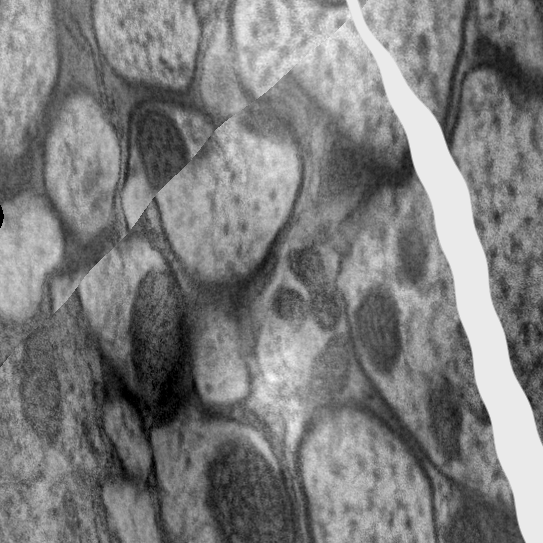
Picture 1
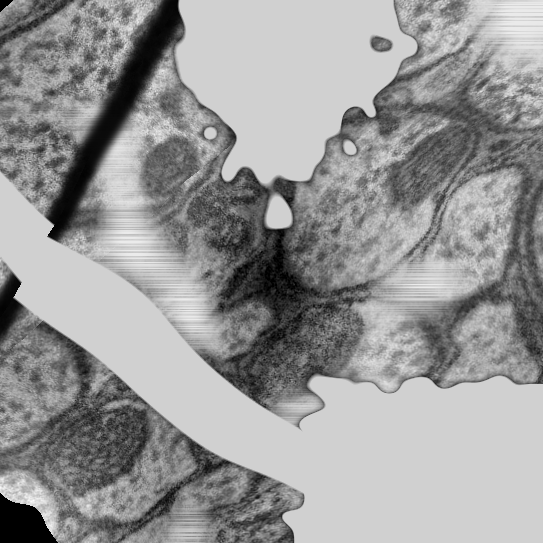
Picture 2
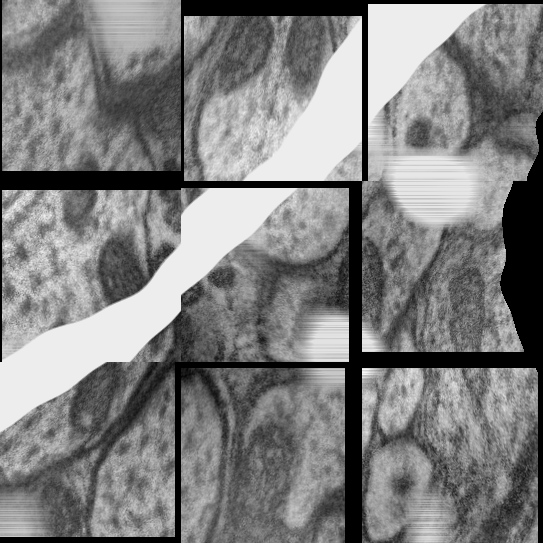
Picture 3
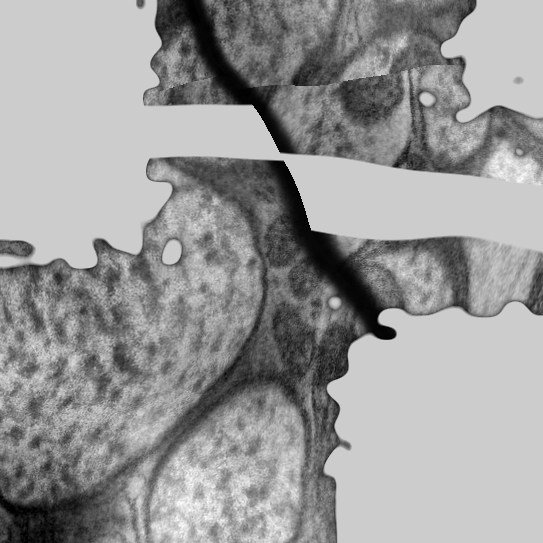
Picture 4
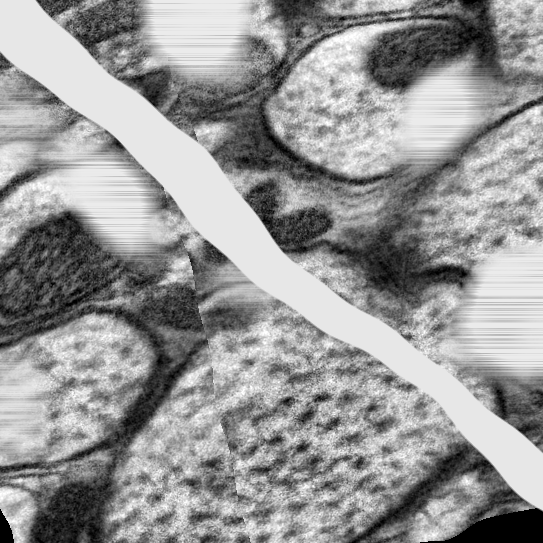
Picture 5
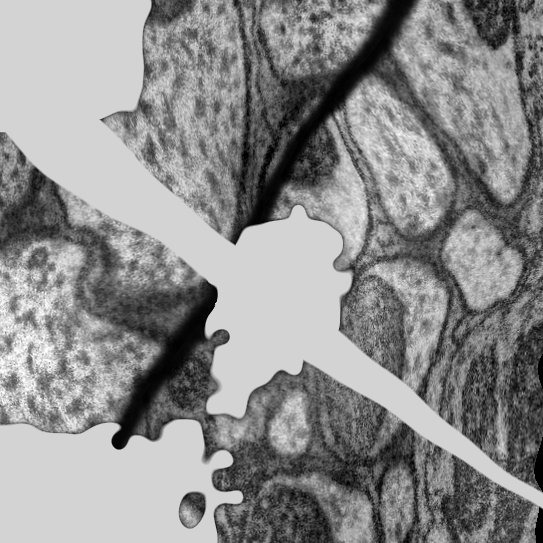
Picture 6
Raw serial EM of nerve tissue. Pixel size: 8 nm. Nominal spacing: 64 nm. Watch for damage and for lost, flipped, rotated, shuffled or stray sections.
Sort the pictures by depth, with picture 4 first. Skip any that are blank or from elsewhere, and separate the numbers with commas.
4, 6, 5, 2, 1, 3

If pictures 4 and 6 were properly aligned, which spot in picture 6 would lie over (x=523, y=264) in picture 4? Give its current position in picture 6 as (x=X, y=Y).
(x=502, y=273)

